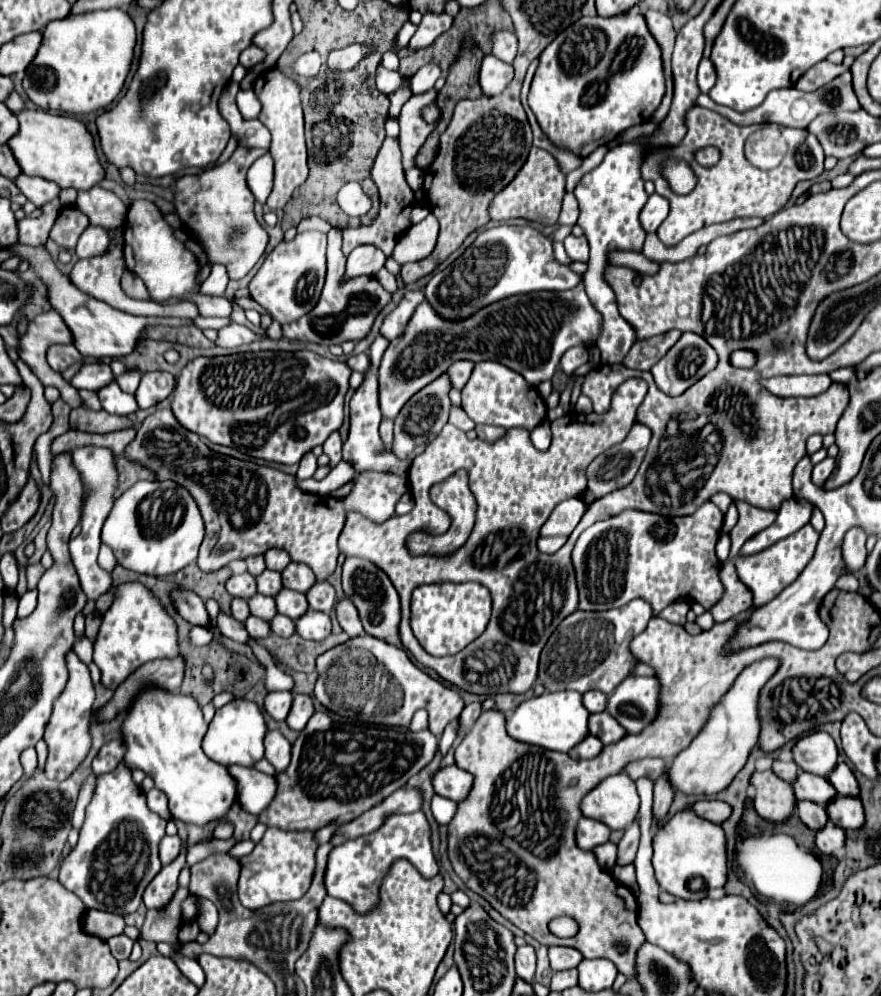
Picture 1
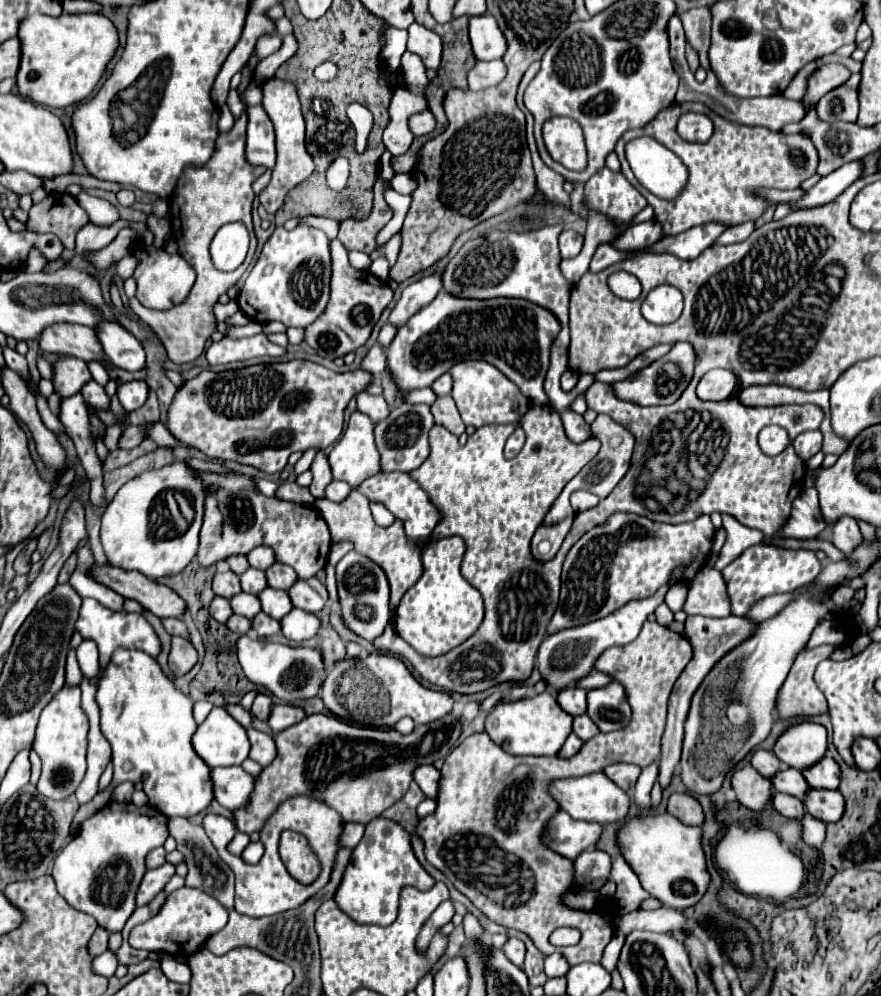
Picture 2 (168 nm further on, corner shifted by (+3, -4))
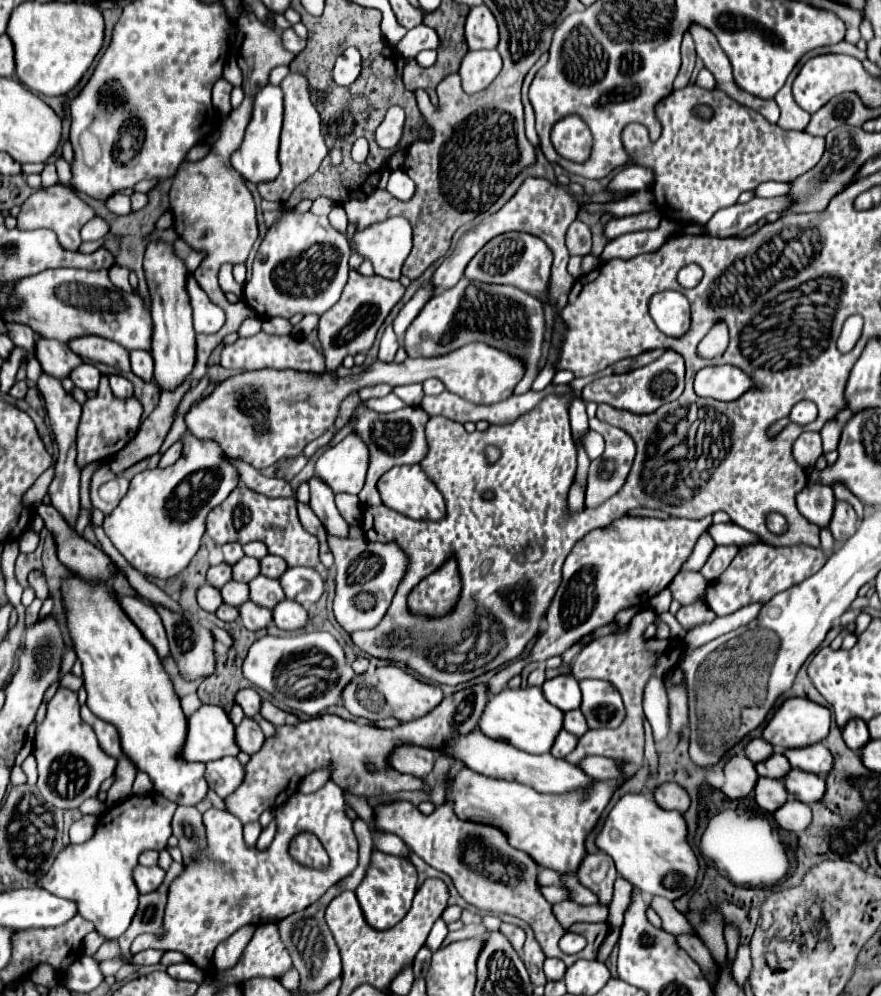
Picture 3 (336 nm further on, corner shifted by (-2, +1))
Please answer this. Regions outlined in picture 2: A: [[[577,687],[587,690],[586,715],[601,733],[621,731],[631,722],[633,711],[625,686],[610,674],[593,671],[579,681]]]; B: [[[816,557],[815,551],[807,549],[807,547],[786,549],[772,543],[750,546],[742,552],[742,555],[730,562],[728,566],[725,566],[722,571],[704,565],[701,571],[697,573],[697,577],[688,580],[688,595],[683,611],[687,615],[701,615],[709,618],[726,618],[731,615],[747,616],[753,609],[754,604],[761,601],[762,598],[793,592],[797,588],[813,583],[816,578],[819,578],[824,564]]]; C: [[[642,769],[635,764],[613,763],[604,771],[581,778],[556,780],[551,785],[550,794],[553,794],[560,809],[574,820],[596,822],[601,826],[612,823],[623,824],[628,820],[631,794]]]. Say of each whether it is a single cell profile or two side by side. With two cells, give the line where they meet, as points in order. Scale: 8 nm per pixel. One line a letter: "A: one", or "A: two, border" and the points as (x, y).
A: two, border (614, 681), (612, 680), (602, 687), (596, 687), (587, 691)
B: two, border (722, 571), (721, 576), (725, 582), (732, 614)
C: two, border (603, 773), (617, 785), (630, 794)

